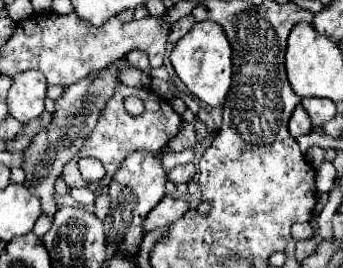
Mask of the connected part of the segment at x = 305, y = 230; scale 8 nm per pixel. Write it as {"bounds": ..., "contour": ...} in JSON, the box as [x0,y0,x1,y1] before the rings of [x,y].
{"bounds":[293,224,313,240],"contour":[[[293,224],[293,240],[307,240],[313,238],[313,226],[311,224]]]}

